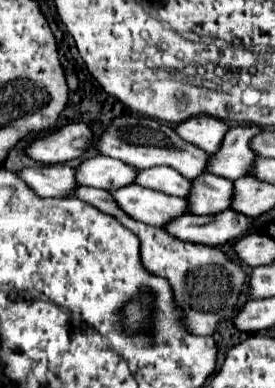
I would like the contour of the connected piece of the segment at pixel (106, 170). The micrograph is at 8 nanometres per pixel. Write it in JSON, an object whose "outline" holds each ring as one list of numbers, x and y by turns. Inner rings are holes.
{"outline":[[93,156,93,158,85,158,75,168,75,174,77,174,77,180,81,182,81,186,115,190,115,188,133,184,137,170,133,166,127,166,125,162,119,162,109,156]]}

